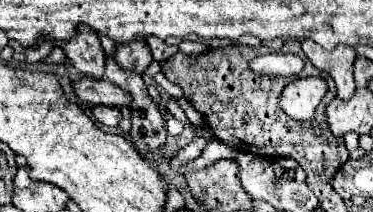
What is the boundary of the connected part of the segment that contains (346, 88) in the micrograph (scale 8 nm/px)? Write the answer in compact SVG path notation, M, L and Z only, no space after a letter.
M303 40L303 52L315 68L331 74L331 78L335 80L339 98L349 100L353 96L355 92L355 80L353 80L355 50L353 48L337 46L335 50L327 52L327 50L321 50L321 46L317 46L313 40Z

